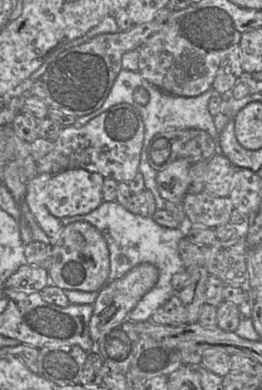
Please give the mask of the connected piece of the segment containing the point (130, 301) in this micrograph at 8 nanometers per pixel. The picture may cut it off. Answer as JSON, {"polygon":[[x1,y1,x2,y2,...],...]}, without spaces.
{"polygon":[[141,263,136,265,135,267,133,267,130,271,128,271,124,276,122,276,119,279,116,279,114,281,112,281,111,283,105,284,98,292,98,296,95,300,95,302,93,303,93,313,92,316,90,318,89,321,89,335,91,340,94,343,94,351,95,351,95,344,98,343,98,340,103,337,107,332,109,332,111,329,115,328,116,326,120,325,121,323,123,323,123,321,125,321,126,319,128,319,128,314,130,313,130,311,136,306,136,304,139,302,139,300,148,292,150,291,156,284,157,280,158,280,158,269,150,264,150,263]]}

